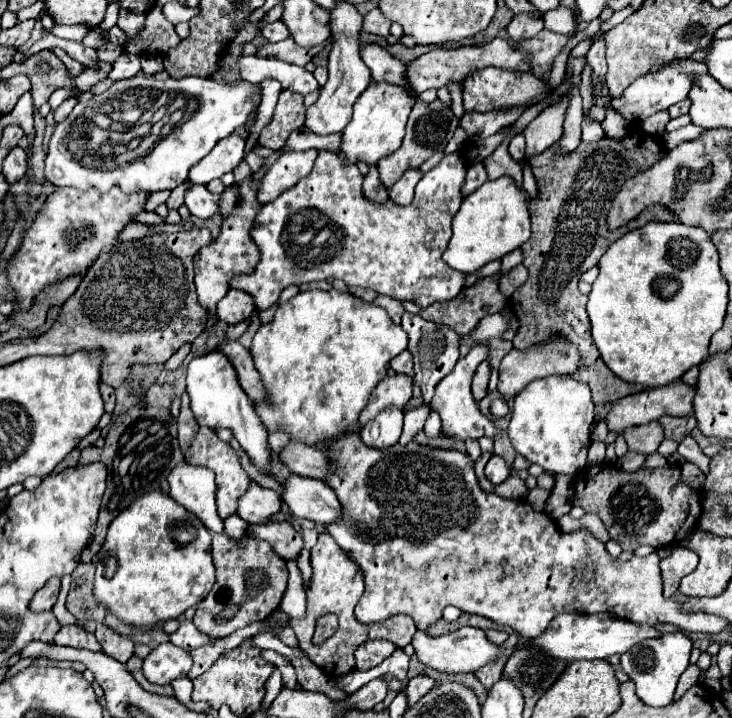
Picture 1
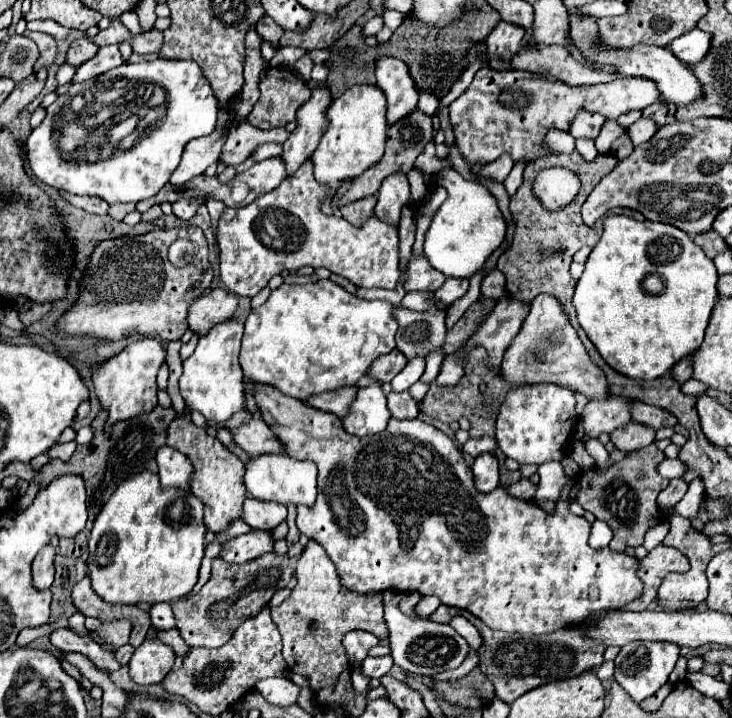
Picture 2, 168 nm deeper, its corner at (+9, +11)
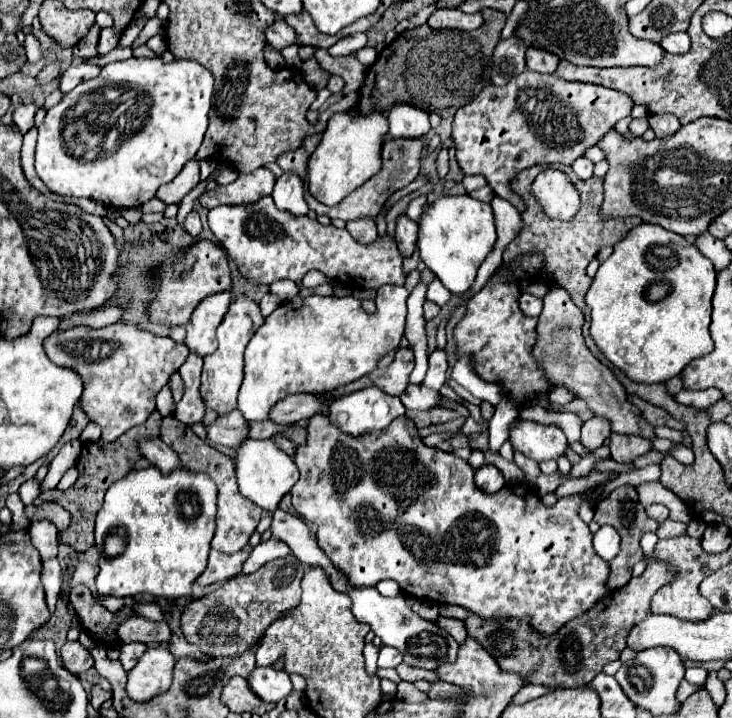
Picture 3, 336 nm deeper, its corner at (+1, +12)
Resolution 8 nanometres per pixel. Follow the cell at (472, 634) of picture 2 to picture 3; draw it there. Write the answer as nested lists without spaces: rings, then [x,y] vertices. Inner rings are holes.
[[[437,618],[437,624],[441,626],[441,628],[445,628],[459,644],[463,644],[465,640],[467,640],[467,628],[459,622],[459,620],[451,620],[451,618]]]

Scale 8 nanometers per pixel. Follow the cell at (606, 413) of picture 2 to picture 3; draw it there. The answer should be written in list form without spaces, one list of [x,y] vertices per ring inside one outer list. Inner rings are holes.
[[[593,416],[581,428],[581,442],[589,450],[599,448],[603,444],[603,440],[609,438],[609,436],[611,436],[611,424],[609,424],[607,418],[601,418],[601,416]]]

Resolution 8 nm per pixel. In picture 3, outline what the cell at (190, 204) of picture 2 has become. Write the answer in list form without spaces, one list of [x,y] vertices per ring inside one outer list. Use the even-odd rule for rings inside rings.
[[[191,210],[185,218],[185,230],[193,236],[197,236],[201,232],[201,220],[199,220],[199,212],[197,210]]]

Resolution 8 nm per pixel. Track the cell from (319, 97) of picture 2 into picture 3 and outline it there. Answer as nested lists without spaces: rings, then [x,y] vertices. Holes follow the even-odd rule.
[[[283,172],[277,178],[275,190],[273,190],[273,200],[277,208],[295,212],[295,214],[307,214],[309,206],[303,196],[303,178],[295,172]]]

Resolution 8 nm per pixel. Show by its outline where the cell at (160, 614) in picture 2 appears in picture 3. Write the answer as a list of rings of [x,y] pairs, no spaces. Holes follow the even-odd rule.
[[[149,602],[149,604],[135,604],[133,609],[136,614],[149,618],[153,621],[165,620],[163,610],[161,610],[157,604],[153,604],[153,602]]]

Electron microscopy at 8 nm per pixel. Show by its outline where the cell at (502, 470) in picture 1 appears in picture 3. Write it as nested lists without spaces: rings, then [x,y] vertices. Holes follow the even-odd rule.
[[[485,464],[479,470],[475,470],[475,484],[487,494],[495,494],[505,486],[505,480],[503,480],[503,474],[497,466]]]

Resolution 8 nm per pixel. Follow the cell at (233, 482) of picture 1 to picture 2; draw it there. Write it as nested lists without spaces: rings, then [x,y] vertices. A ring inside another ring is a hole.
[[[189,413],[171,421],[171,425],[167,427],[167,445],[191,459],[191,465],[195,469],[191,475],[191,493],[205,503],[205,527],[213,533],[219,533],[227,529],[235,519],[241,519],[243,501],[247,497],[247,491],[243,487],[243,463],[213,435],[207,435],[205,429],[195,427]]]

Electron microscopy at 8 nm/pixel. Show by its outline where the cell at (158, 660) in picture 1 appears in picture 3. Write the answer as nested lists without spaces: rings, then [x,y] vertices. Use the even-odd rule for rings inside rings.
[[[165,646],[147,648],[147,652],[139,658],[137,666],[129,672],[127,694],[133,700],[149,700],[159,692],[165,692],[171,686],[175,656]]]

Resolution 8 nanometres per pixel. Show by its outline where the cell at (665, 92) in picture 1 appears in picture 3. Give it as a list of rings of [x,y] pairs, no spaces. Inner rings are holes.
[[[525,70],[517,78],[511,78],[505,86],[487,84],[475,100],[461,106],[455,112],[455,124],[451,138],[455,140],[457,148],[457,162],[465,174],[481,174],[487,178],[489,186],[495,190],[497,196],[509,200],[519,212],[523,210],[521,196],[515,196],[511,188],[511,180],[525,168],[531,168],[535,164],[573,164],[589,146],[595,146],[599,142],[599,136],[607,132],[607,128],[613,128],[621,118],[629,116],[633,110],[633,100],[623,94],[615,92],[605,86],[595,84],[581,84],[581,82],[567,82],[553,74],[539,74]],[[563,108],[573,108],[573,136],[553,136],[559,134],[563,126]]]

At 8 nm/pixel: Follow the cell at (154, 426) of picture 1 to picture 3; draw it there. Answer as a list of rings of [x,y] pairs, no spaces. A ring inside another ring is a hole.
[[[155,410],[149,418],[147,418],[147,424],[141,424],[137,428],[131,428],[131,432],[119,436],[119,440],[115,440],[113,444],[87,444],[83,446],[81,450],[81,456],[77,460],[77,468],[79,468],[79,478],[77,482],[61,492],[57,488],[53,490],[45,490],[41,494],[41,498],[47,498],[51,502],[57,502],[61,504],[65,510],[69,510],[73,514],[73,520],[69,524],[69,528],[65,528],[63,532],[59,532],[59,542],[61,544],[67,544],[71,546],[75,552],[85,552],[89,550],[95,542],[93,542],[93,528],[95,528],[95,516],[103,504],[103,496],[105,496],[105,490],[125,478],[131,470],[133,470],[133,464],[141,458],[141,452],[139,452],[139,442],[141,440],[149,440],[149,438],[159,438],[159,430],[161,430],[161,420],[163,416]]]

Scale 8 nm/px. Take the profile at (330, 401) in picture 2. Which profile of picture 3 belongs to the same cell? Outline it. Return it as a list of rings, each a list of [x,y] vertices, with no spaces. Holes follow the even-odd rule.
[[[293,394],[283,398],[271,410],[271,420],[275,424],[293,424],[305,418],[311,418],[315,412],[327,410],[327,400],[317,394]]]

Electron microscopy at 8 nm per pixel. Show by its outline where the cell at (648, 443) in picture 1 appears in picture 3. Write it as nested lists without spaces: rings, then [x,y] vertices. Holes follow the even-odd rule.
[[[611,434],[611,456],[617,462],[633,462],[637,456],[643,456],[651,450],[651,440],[643,436]]]

